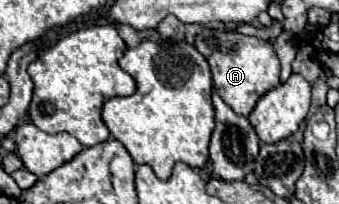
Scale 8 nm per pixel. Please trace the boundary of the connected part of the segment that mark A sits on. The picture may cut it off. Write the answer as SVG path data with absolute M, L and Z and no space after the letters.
M204 27L194 41L194 47L206 57L212 69L212 81L218 95L226 105L232 107L236 115L248 117L258 99L270 89L280 85L280 59L270 41L262 41L256 37L246 37L236 31L220 31Z

